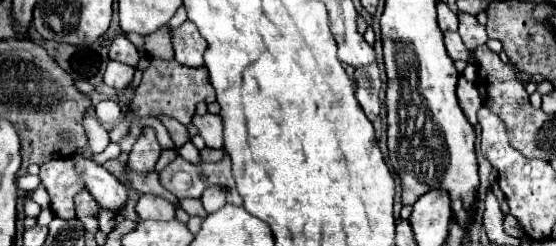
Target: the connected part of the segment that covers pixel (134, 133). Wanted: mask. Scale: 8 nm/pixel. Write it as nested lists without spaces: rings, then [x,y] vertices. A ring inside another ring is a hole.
[[[151,59],[151,65],[143,73],[143,79],[141,79],[139,87],[135,89],[135,95],[133,95],[129,111],[127,111],[127,113],[133,113],[135,119],[131,123],[129,133],[119,141],[121,151],[129,153],[129,149],[137,141],[137,137],[141,137],[141,133],[143,133],[141,119],[143,117],[169,115],[169,117],[175,117],[179,123],[189,125],[193,115],[195,115],[195,105],[201,103],[201,101],[205,101],[205,103],[213,103],[215,101],[215,89],[213,89],[213,85],[209,81],[209,73],[207,73],[205,67],[193,69],[193,67],[177,63],[175,59],[169,59],[169,61],[165,61],[165,59]]]

